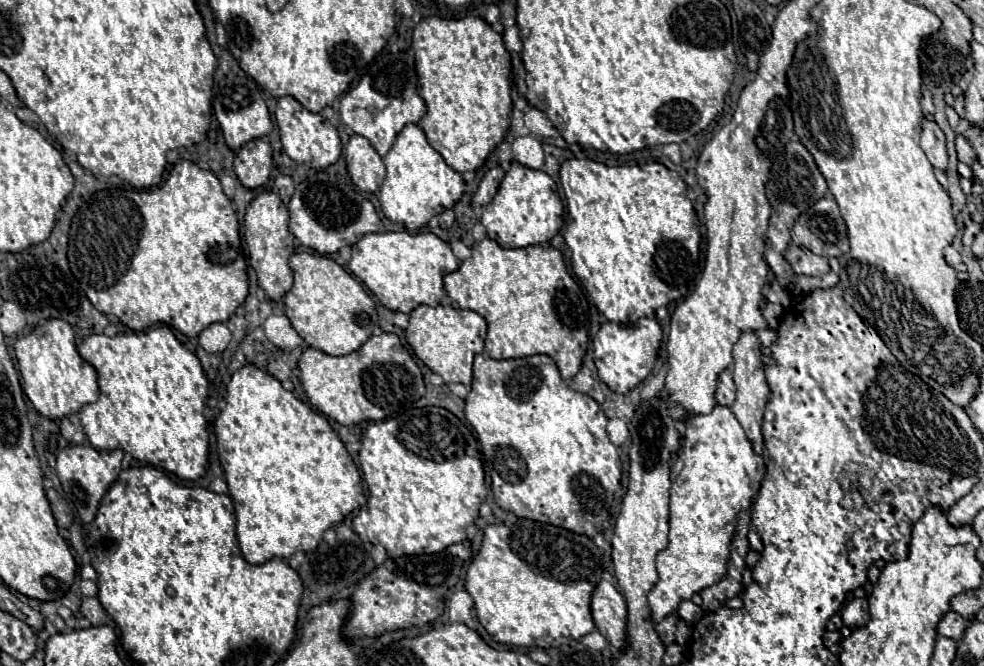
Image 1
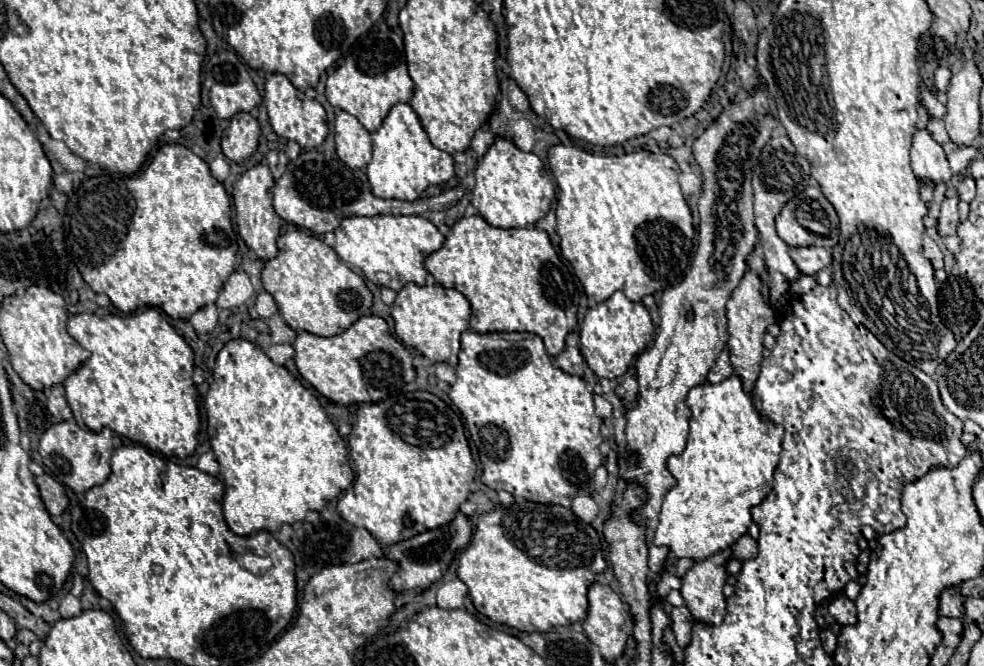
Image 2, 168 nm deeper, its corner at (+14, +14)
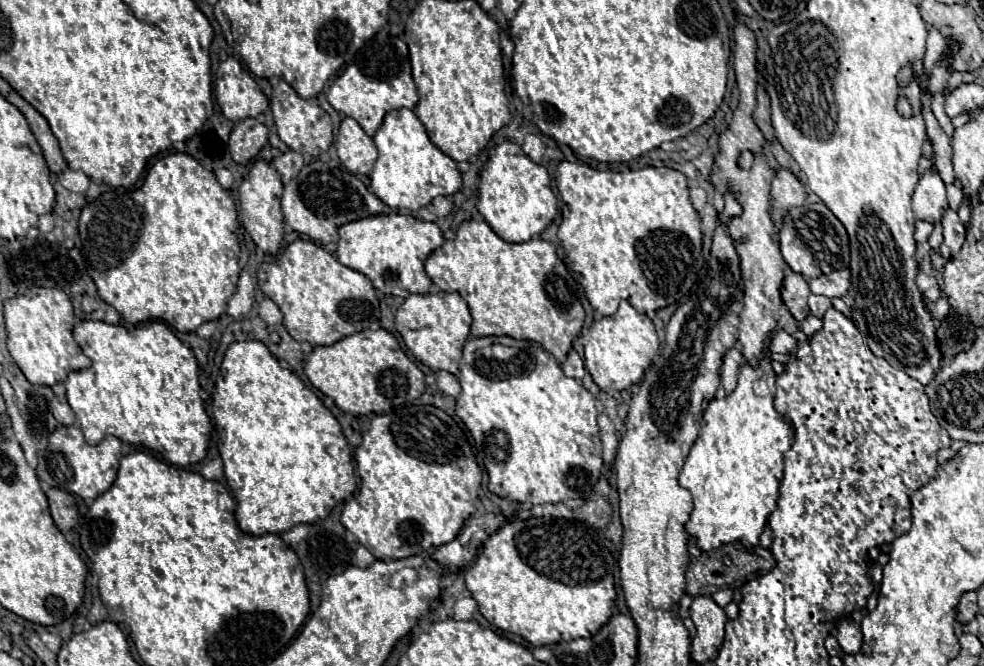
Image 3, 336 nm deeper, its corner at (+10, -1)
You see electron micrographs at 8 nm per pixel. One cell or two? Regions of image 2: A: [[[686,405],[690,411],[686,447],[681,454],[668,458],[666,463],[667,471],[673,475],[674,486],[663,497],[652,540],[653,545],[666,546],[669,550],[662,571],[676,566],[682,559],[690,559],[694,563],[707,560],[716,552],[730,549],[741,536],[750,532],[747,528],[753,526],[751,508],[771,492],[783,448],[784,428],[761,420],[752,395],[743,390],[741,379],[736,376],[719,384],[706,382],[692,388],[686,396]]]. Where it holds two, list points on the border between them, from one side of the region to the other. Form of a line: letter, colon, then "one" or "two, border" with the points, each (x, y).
A: one

